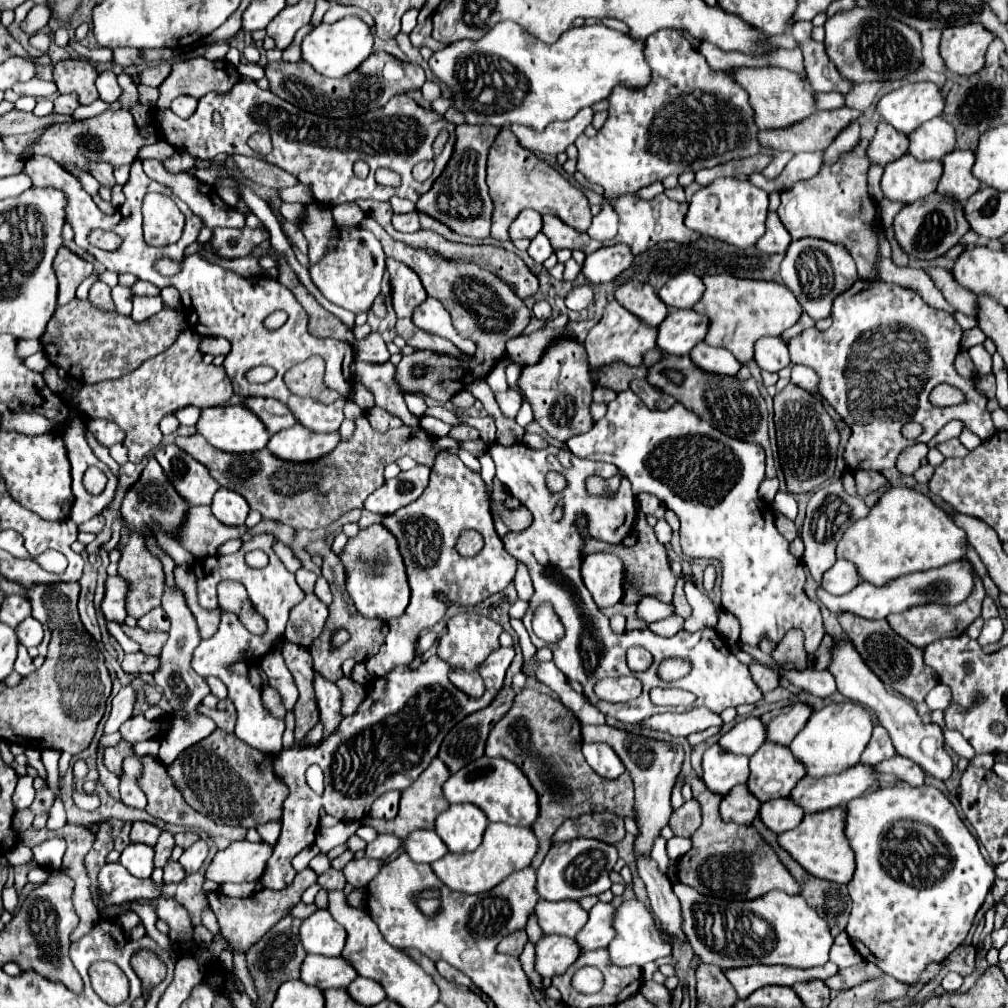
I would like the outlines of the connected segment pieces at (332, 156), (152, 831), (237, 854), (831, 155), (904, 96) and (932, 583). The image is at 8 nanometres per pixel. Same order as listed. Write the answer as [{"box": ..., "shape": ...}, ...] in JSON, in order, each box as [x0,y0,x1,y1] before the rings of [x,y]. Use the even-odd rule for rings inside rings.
[{"box":[150,77,454,207],"shape":[[[240,77],[240,81],[226,93],[208,93],[198,101],[198,109],[188,119],[182,119],[174,115],[172,109],[150,109],[152,121],[160,123],[164,127],[164,133],[160,133],[162,141],[168,145],[190,153],[198,159],[214,159],[220,153],[240,153],[254,159],[264,159],[272,165],[278,165],[280,169],[292,173],[300,183],[304,183],[310,193],[314,195],[314,201],[324,207],[334,207],[338,203],[356,201],[356,199],[374,199],[374,201],[390,201],[390,197],[404,197],[410,201],[418,201],[426,189],[434,183],[434,179],[442,173],[446,167],[446,161],[450,159],[452,147],[454,147],[454,125],[444,119],[444,127],[434,127],[438,115],[434,111],[426,111],[418,107],[408,95],[396,95],[384,105],[382,109],[374,113],[366,113],[364,117],[346,117],[346,119],[332,119],[332,117],[320,117],[308,111],[302,111],[288,101],[280,99],[272,91],[262,91],[256,81],[250,77]],[[218,111],[222,115],[222,123],[216,125],[212,121],[212,113]],[[442,129],[450,131],[450,139],[444,145],[442,155],[434,155],[432,143],[438,137]],[[266,131],[272,137],[272,153],[260,155],[254,153],[246,141],[252,133]],[[434,159],[434,173],[428,181],[418,183],[412,177],[412,167],[418,161],[430,161]],[[354,161],[366,161],[370,165],[370,173],[366,179],[358,179],[352,171]],[[380,167],[388,167],[396,171],[402,177],[402,183],[398,187],[384,187],[376,183],[374,171]]]},{"box":[130,821,162,845],"shape":[[[136,821],[136,823],[132,823],[132,831],[130,831],[130,843],[154,845],[160,833],[162,833],[162,829],[158,829],[156,825],[152,825],[152,823],[144,823],[144,821]]]},{"box":[206,841,272,885],"shape":[[[236,841],[230,843],[224,851],[218,851],[212,863],[206,869],[206,879],[222,885],[222,883],[250,883],[260,881],[266,861],[272,855],[272,847],[268,843],[250,843]]]},{"box":[824,121,860,161],"shape":[[[852,121],[848,127],[844,127],[838,137],[828,145],[828,149],[824,151],[824,161],[834,161],[838,157],[838,153],[844,153],[848,147],[854,147],[860,139],[860,125],[856,121]]]},{"box":[878,83,942,133],"shape":[[[908,83],[886,93],[878,105],[878,115],[900,133],[912,133],[924,121],[942,113],[942,95],[934,83]]]},{"box":[818,559,972,619],"shape":[[[968,559],[956,561],[954,565],[944,565],[938,569],[930,569],[926,573],[910,573],[910,575],[902,575],[898,579],[888,581],[882,587],[870,585],[866,581],[860,581],[850,593],[834,597],[830,593],[826,593],[824,589],[818,589],[818,599],[832,611],[832,613],[852,613],[858,615],[862,619],[884,619],[890,613],[902,613],[908,607],[914,605],[922,605],[922,603],[930,603],[930,601],[938,601],[938,603],[960,603],[970,595],[972,589],[972,563]]]}]

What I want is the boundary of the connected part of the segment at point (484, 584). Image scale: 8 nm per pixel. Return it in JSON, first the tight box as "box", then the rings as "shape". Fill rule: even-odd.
{"box":[366,451,518,677],"shape":[[[440,451],[436,455],[434,465],[432,465],[432,473],[430,473],[430,483],[424,489],[424,493],[416,501],[412,501],[410,505],[398,509],[394,515],[386,515],[382,519],[382,525],[386,529],[390,529],[390,533],[398,541],[398,549],[400,549],[400,555],[404,559],[408,583],[410,583],[410,589],[412,589],[412,599],[410,599],[406,613],[388,623],[390,633],[386,635],[386,641],[384,641],[382,649],[378,651],[378,655],[374,655],[366,661],[366,669],[372,677],[384,677],[394,665],[410,664],[410,661],[414,659],[414,642],[420,635],[420,631],[430,629],[436,621],[440,621],[444,617],[446,609],[452,607],[452,605],[472,605],[474,607],[480,601],[484,601],[486,597],[502,591],[514,579],[516,569],[518,569],[518,561],[514,557],[510,557],[510,553],[506,553],[504,543],[494,529],[494,519],[492,519],[492,513],[490,513],[484,479],[480,477],[480,473],[468,469],[458,459],[458,455],[454,455],[450,451]],[[466,529],[474,529],[484,537],[484,547],[474,557],[462,557],[456,551],[458,537]],[[438,595],[444,595],[446,601],[440,601]]]}

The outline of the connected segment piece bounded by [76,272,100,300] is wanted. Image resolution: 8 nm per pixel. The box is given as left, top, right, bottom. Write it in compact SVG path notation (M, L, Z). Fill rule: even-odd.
M93 272L92 274L90 274L78 287L77 291L76 291L76 298L79 300L85 300L88 297L88 292L90 290L90 287L92 286L92 284L94 284L98 278L99 278L100 274L97 272Z

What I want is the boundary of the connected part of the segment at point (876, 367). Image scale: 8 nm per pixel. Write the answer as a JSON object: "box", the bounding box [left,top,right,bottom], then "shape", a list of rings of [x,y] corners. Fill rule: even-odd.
{"box":[788,281,994,471],"shape":[[[864,281],[852,285],[846,293],[834,299],[832,319],[834,321],[826,331],[812,327],[792,337],[788,341],[788,351],[792,363],[800,363],[816,371],[818,393],[830,403],[832,409],[836,409],[842,421],[850,427],[852,435],[844,449],[844,461],[850,471],[856,469],[884,471],[896,467],[896,459],[906,447],[914,443],[928,443],[952,419],[964,421],[964,425],[974,433],[978,433],[982,441],[990,437],[990,433],[994,433],[990,413],[986,411],[986,403],[988,403],[986,397],[976,393],[972,379],[964,379],[954,371],[954,359],[960,351],[962,329],[950,313],[926,305],[918,293],[902,289],[898,285],[882,283],[882,281],[872,281],[872,283]],[[938,383],[950,383],[958,387],[964,393],[966,401],[954,407],[934,407],[928,401],[928,395]],[[908,421],[916,421],[924,425],[924,433],[916,441],[908,441],[900,433],[902,425]]]}

